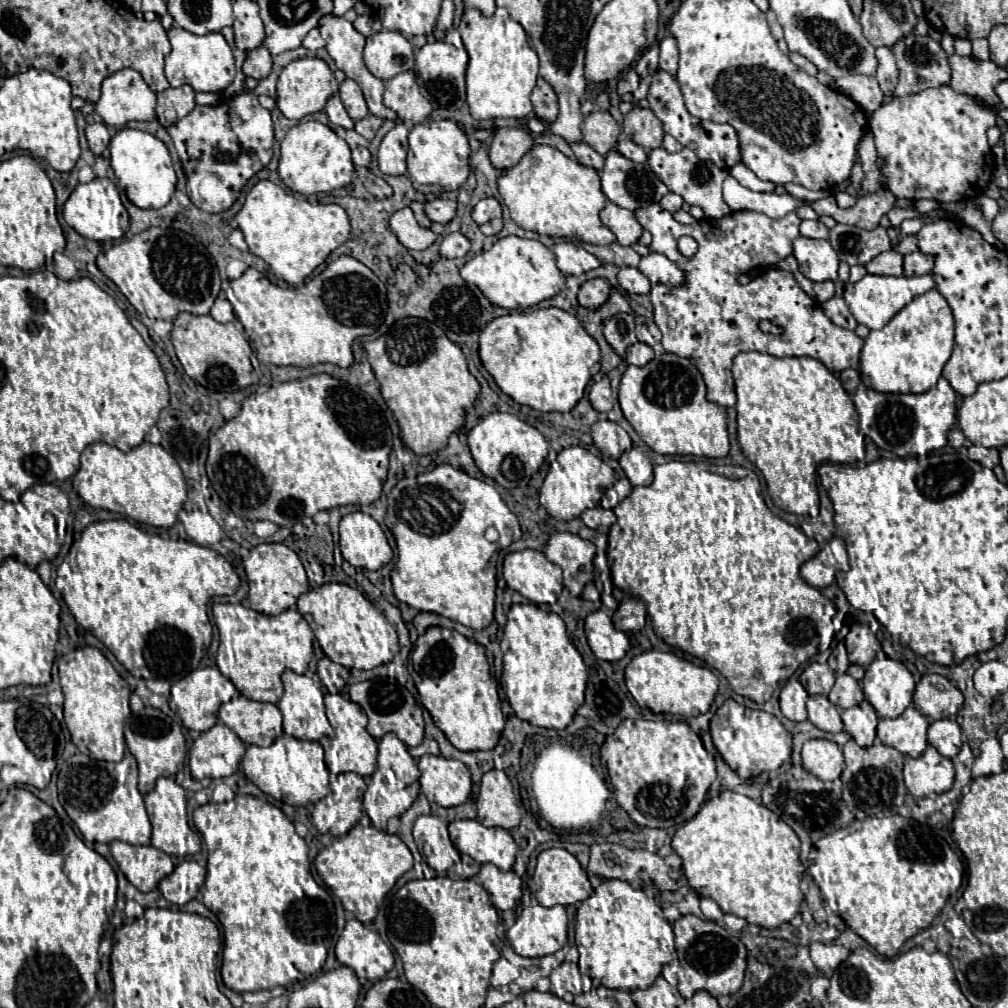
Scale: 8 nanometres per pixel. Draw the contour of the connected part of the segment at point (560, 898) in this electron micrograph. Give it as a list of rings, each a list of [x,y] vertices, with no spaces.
[[[545,849],[537,857],[537,867],[533,873],[535,881],[535,897],[543,907],[551,905],[573,905],[587,899],[593,893],[593,887],[587,879],[587,873],[579,865],[579,861],[567,849]]]

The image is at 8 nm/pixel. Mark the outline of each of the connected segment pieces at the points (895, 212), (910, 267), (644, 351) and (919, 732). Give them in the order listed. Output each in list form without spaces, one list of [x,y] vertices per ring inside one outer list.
[[[891,209],[889,211],[889,221],[893,223],[895,229],[899,229],[899,225],[905,221],[905,219],[911,219],[911,217],[923,217],[921,213],[917,213],[915,209]]]
[[[915,251],[915,253],[909,253],[905,257],[905,275],[911,277],[911,275],[923,275],[923,273],[929,273],[931,267],[935,265],[935,259],[931,259],[931,255],[923,255],[921,251]]]
[[[635,343],[631,345],[627,351],[625,351],[625,361],[629,365],[637,365],[637,367],[643,367],[647,365],[649,361],[653,359],[653,349],[645,343]]]
[[[907,707],[897,719],[881,719],[877,737],[909,757],[919,757],[927,749],[929,719],[915,707]]]

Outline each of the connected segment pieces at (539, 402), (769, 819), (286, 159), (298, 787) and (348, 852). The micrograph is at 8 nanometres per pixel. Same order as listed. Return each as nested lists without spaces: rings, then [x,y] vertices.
[[[555,307],[493,319],[481,333],[479,355],[503,393],[537,411],[571,411],[591,377],[601,369],[597,341],[573,313]]]
[[[721,791],[717,797],[705,801],[699,813],[677,829],[671,845],[683,859],[683,873],[689,885],[701,897],[715,899],[723,913],[733,913],[747,919],[747,923],[767,929],[779,927],[799,913],[803,901],[800,883],[803,872],[807,870],[799,859],[799,837],[787,823],[783,823],[783,819],[779,819],[779,815],[769,811],[765,805],[755,803],[747,795]]]
[[[305,121],[287,131],[281,143],[281,157],[277,171],[289,189],[301,195],[311,195],[349,185],[355,167],[351,161],[349,145],[333,129],[329,129],[319,121]]]
[[[281,735],[269,747],[249,745],[245,757],[241,759],[241,767],[247,779],[253,781],[263,793],[293,807],[307,805],[309,801],[319,801],[327,797],[329,791],[329,771],[323,761],[323,747],[317,741]]]
[[[359,823],[345,837],[337,837],[315,857],[315,869],[323,883],[363,925],[369,925],[375,919],[385,895],[393,889],[395,881],[411,867],[413,855],[397,835],[379,831],[373,825],[363,829],[363,825]]]

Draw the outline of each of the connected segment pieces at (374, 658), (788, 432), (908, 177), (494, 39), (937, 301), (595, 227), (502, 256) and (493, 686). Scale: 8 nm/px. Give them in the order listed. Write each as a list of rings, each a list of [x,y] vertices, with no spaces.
[[[325,583],[319,589],[311,589],[305,595],[299,597],[297,601],[299,613],[307,619],[311,625],[315,639],[319,641],[323,653],[335,661],[345,665],[347,669],[373,669],[379,665],[385,665],[393,661],[394,656],[399,651],[398,635],[393,627],[390,626],[385,615],[355,587],[345,585],[345,583]]]
[[[745,351],[733,359],[737,425],[743,455],[761,469],[777,507],[795,515],[819,515],[815,471],[819,463],[857,463],[865,457],[859,415],[839,377],[811,357],[773,357]]]
[[[949,85],[923,89],[915,95],[895,97],[873,113],[877,157],[883,159],[885,187],[895,197],[911,201],[933,199],[953,203],[975,199],[993,177],[993,155],[987,129],[995,125],[995,113],[977,105],[969,95],[955,93]]]
[[[497,7],[491,17],[485,17],[479,9],[465,9],[459,33],[469,53],[467,65],[467,105],[473,119],[497,119],[497,117],[525,117],[533,111],[531,91],[535,89],[539,61],[535,51],[527,43],[527,35],[519,23],[515,23],[505,7]]]
[[[929,289],[905,305],[883,329],[869,333],[861,349],[861,379],[883,393],[925,393],[937,385],[953,345],[953,311],[939,289]]]
[[[533,145],[515,167],[503,171],[497,185],[511,219],[523,229],[593,245],[609,245],[615,241],[615,235],[599,219],[599,211],[605,207],[605,195],[597,171],[571,161],[551,145]]]
[[[503,237],[489,251],[469,259],[461,267],[461,277],[475,283],[493,305],[505,309],[533,307],[565,287],[565,275],[559,271],[555,255],[543,243],[521,237]]]
[[[429,627],[419,635],[411,653],[411,665],[421,677],[417,685],[421,703],[431,713],[433,723],[459,751],[487,751],[499,743],[505,719],[493,662],[493,655],[483,645],[443,627]]]

